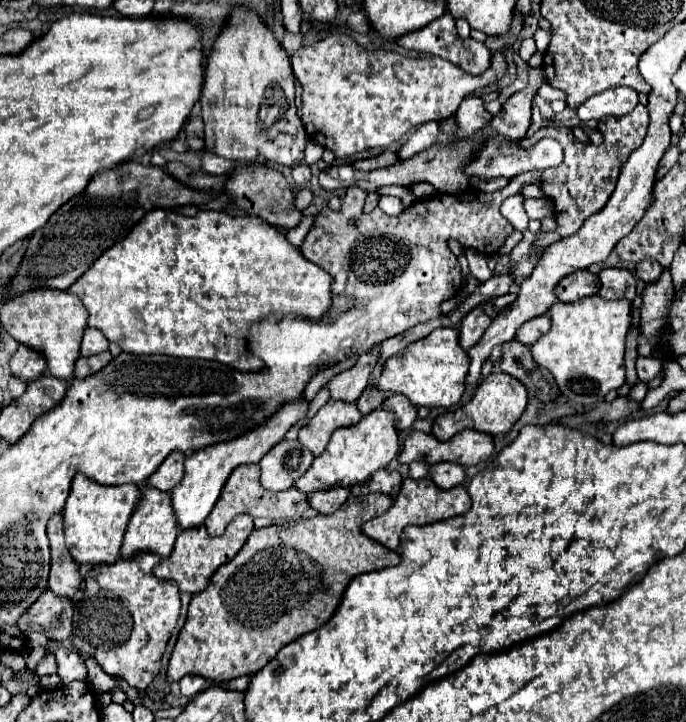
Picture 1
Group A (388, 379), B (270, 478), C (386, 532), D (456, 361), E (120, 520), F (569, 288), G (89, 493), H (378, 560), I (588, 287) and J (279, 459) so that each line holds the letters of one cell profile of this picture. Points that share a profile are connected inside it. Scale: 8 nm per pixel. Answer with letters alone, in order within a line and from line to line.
A D
B J
C
E G
F I
H

